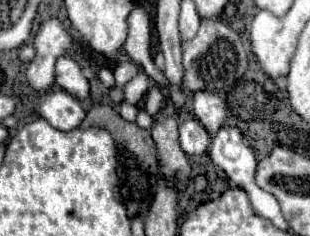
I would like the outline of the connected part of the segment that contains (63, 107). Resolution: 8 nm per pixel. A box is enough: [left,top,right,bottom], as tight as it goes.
[35,89,85,131]

